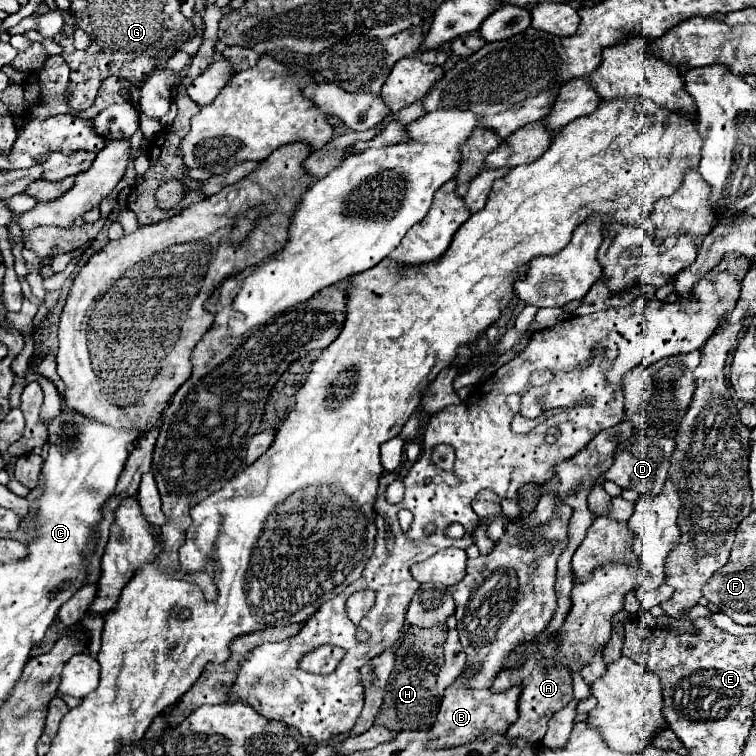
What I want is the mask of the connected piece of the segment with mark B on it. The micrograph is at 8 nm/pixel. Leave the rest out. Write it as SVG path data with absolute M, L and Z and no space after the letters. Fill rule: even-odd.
M462 668L460 676L444 690L442 702L440 702L440 712L438 720L432 726L432 734L438 738L438 746L460 746L476 736L482 736L484 732L506 732L508 726L518 718L518 698L522 694L522 686L510 686L504 692L494 692L492 688L488 690L474 690L470 688L474 672L472 668Z

